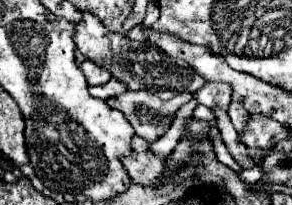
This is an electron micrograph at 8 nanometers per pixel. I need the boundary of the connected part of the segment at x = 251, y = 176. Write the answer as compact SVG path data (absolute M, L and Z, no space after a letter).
M253 167L253 169L243 169L243 171L239 173L239 177L241 177L243 183L253 185L253 183L257 183L257 181L263 177L263 173L261 173L261 167Z

